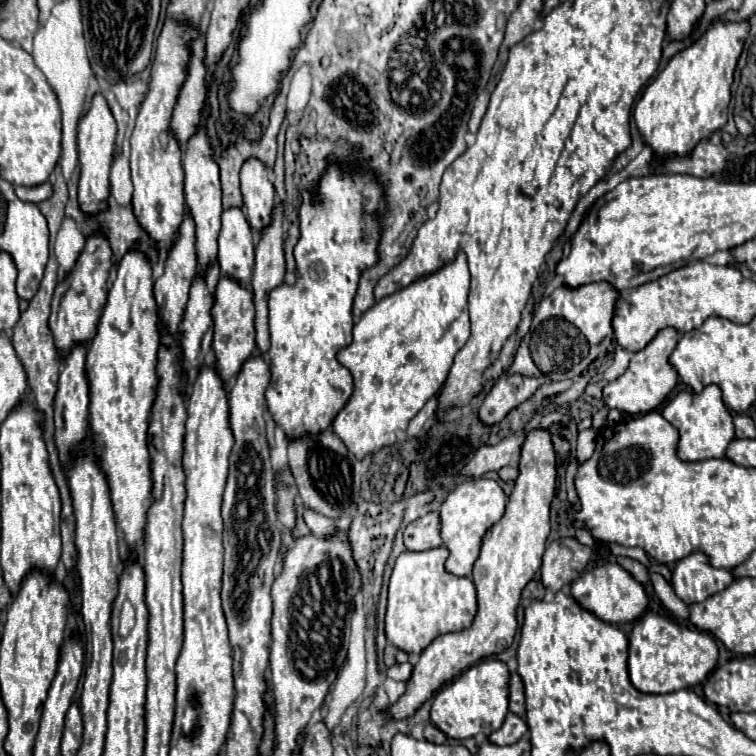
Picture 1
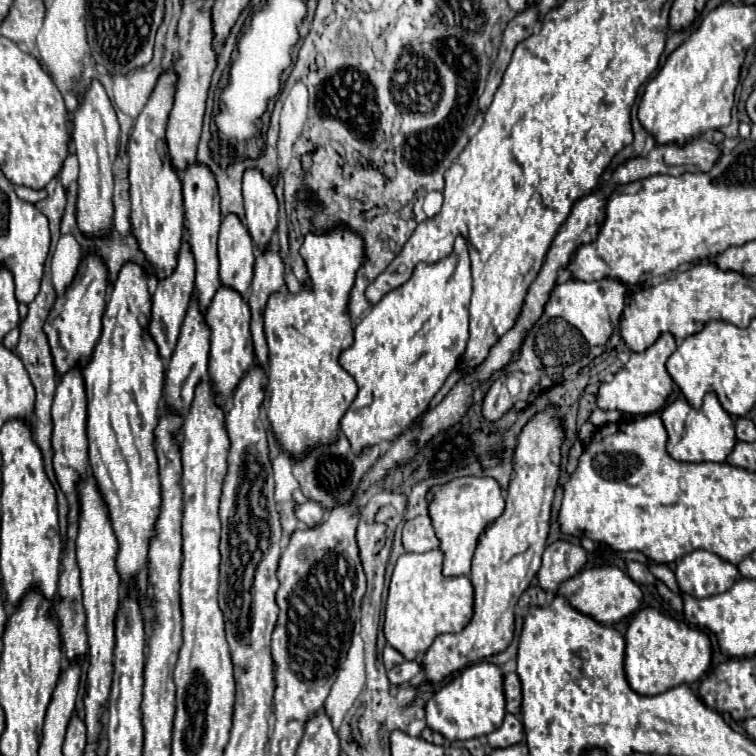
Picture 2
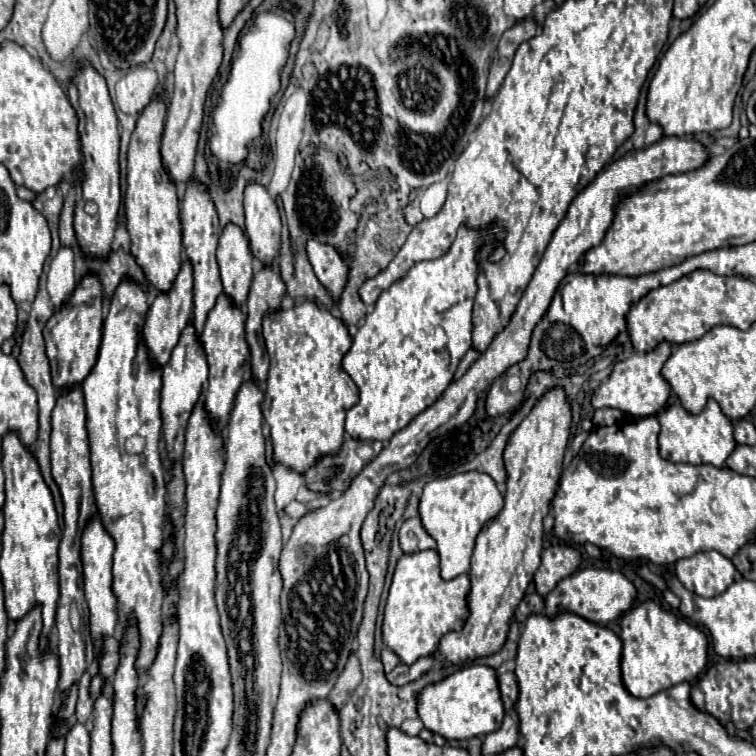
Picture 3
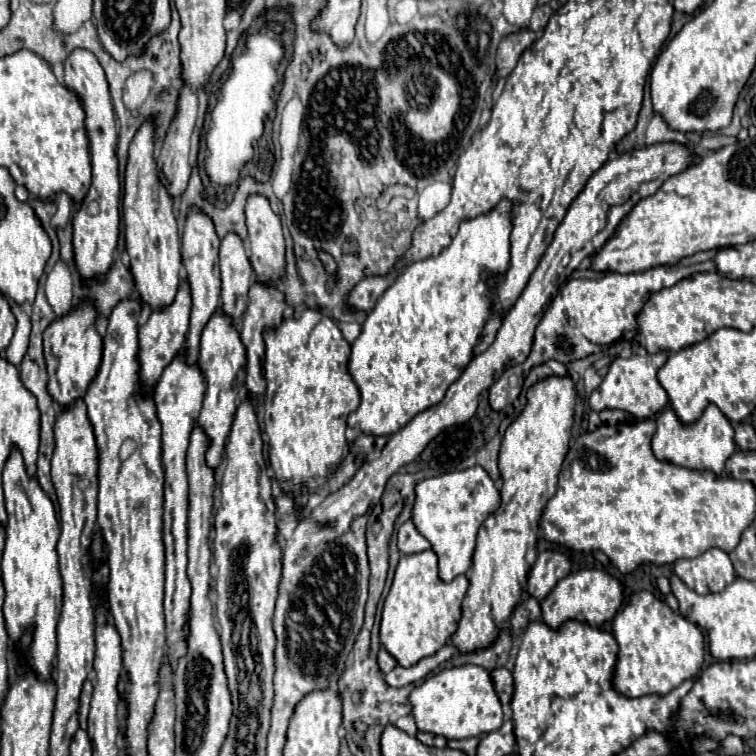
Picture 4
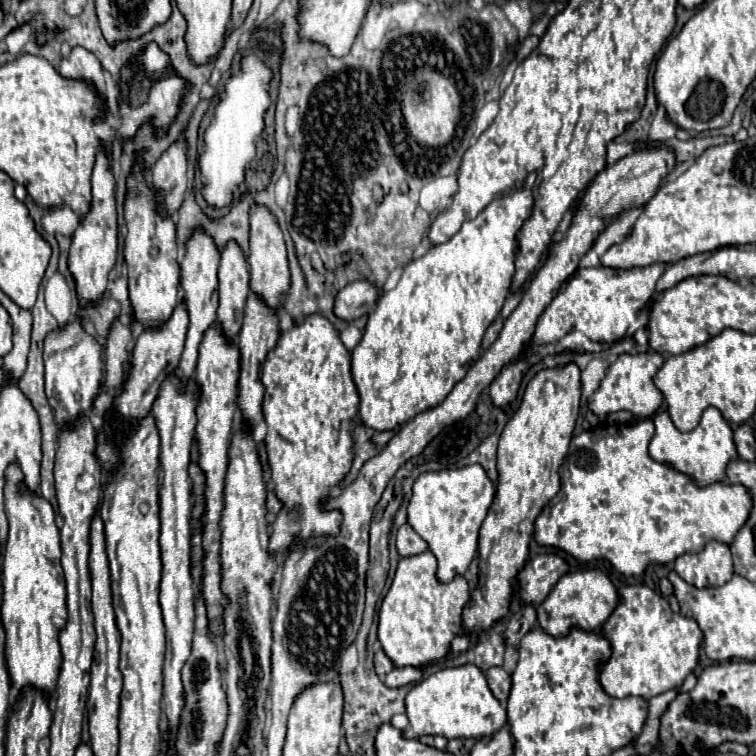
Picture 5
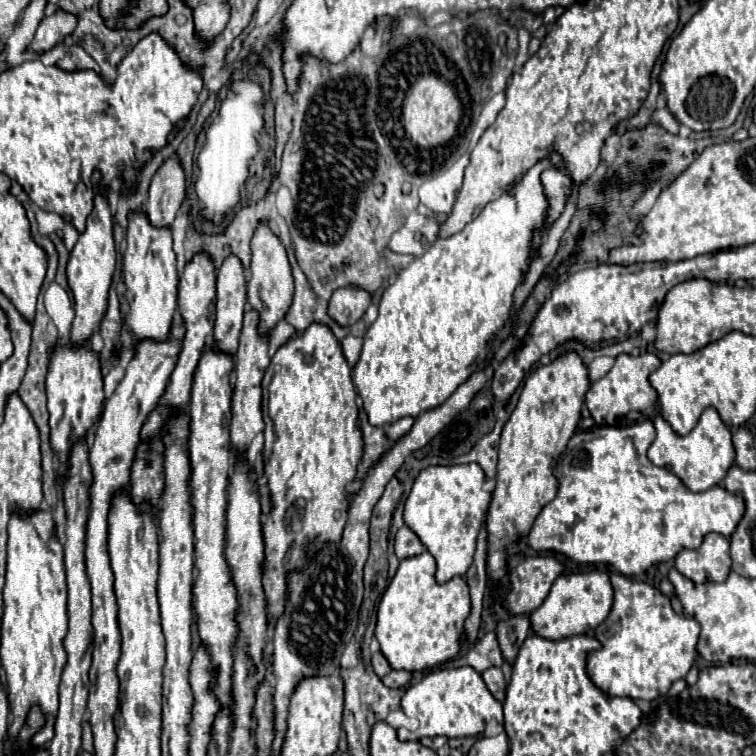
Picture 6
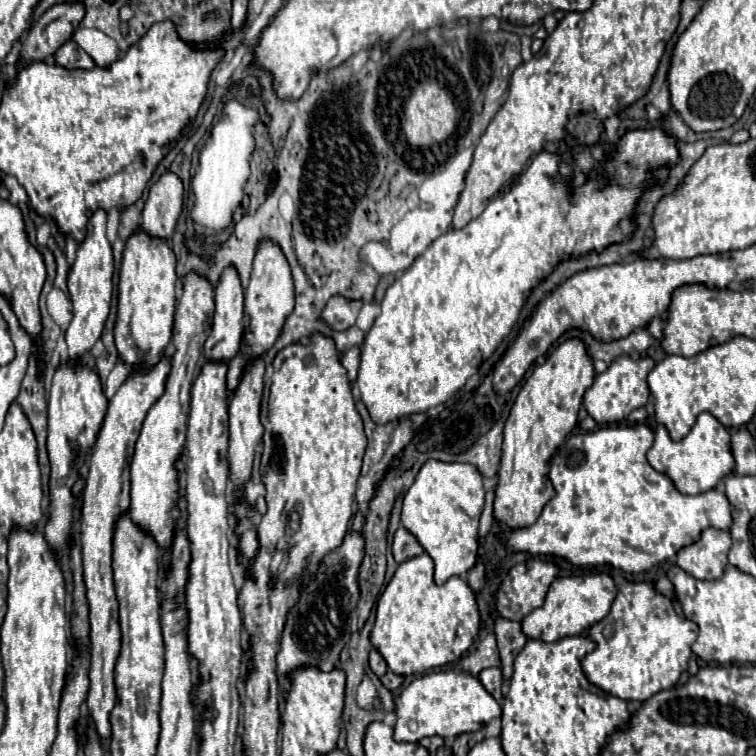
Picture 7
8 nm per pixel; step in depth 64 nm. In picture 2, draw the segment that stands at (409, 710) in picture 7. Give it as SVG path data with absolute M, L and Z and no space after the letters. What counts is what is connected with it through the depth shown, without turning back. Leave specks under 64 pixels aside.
M478 662L466 666L462 672L458 672L456 678L452 678L448 684L444 684L440 690L432 694L432 698L426 702L426 724L430 730L440 732L446 740L470 740L478 736L486 736L500 728L504 720L506 708L504 708L504 690L502 690L502 670L496 664L490 662Z

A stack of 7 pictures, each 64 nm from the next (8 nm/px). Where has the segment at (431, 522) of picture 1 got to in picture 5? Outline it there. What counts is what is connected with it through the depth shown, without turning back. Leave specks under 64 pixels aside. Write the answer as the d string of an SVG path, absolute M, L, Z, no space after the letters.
M404 524L398 530L396 548L398 548L398 554L400 556L416 556L416 554L422 554L428 548L428 544L412 530L410 524Z

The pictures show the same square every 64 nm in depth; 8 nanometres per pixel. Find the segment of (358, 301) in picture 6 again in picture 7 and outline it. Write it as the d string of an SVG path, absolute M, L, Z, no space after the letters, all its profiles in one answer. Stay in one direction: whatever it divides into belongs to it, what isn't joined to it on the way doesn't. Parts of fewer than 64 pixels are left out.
M334 296L328 300L326 308L322 310L322 320L332 330L346 330L354 326L360 308L362 308L362 302L350 302L344 296Z

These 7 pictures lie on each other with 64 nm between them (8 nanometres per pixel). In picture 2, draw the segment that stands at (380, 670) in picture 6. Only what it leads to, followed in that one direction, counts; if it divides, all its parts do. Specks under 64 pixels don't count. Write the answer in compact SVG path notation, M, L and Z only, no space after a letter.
M386 646L384 648L384 664L386 664L386 670L392 670L396 664L402 664L404 662L404 656L400 652L396 652L392 646Z

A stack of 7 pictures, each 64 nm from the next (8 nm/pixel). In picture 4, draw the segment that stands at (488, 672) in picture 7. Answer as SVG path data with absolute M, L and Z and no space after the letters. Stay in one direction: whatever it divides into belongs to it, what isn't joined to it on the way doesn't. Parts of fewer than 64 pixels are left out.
M494 668L490 672L492 676L492 682L494 682L494 690L502 702L502 708L506 714L510 714L510 698L512 698L512 690L514 690L514 684L512 684L512 672L506 670L506 668Z

